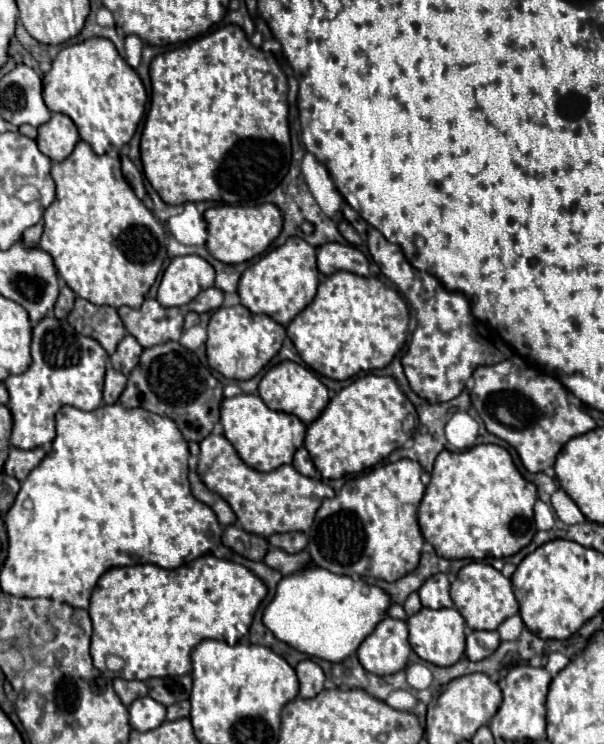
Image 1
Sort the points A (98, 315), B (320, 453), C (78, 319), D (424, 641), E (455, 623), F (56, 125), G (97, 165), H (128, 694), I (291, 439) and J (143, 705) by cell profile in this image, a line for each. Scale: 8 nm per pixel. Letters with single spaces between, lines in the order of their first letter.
A C
B
D E
F
G
H
I
J

